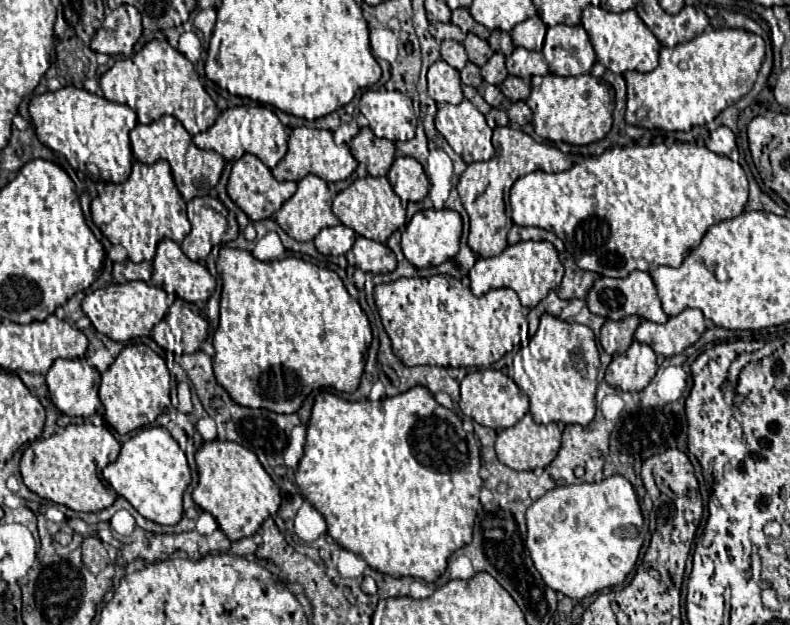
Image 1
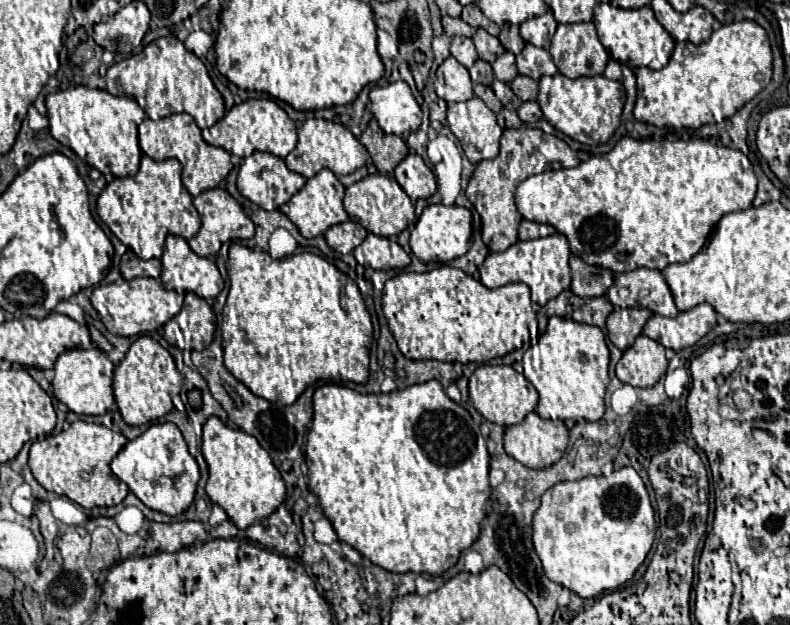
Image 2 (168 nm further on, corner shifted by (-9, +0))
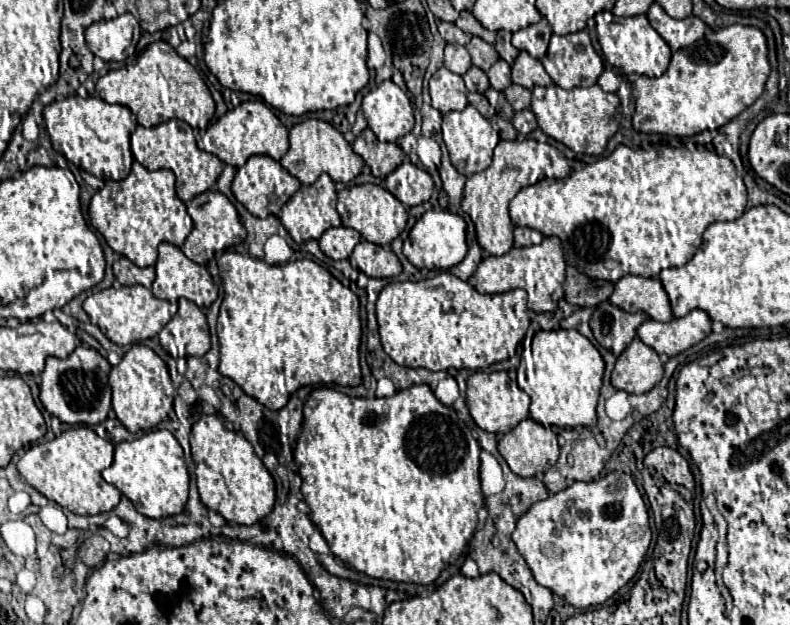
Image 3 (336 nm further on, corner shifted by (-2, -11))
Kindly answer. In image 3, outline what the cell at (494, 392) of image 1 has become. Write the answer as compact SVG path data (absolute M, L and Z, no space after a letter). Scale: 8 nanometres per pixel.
M475 372L467 380L467 392L465 392L467 408L477 422L479 428L487 432L511 432L521 420L529 416L529 396L513 382L507 372Z

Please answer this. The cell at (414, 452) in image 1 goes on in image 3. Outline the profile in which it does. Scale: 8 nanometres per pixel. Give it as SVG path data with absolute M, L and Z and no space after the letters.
M427 384L411 386L407 390L399 390L389 398L351 398L347 394L341 394L333 388L315 388L309 398L305 400L303 408L303 428L297 438L295 446L295 462L299 476L303 480L301 494L303 500L309 506L309 516L313 524L319 528L319 532L325 536L331 552L347 562L351 568L365 572L371 578L383 578L383 580L395 580L395 582L413 582L413 584L431 584L441 570L455 562L459 554L467 548L475 528L477 528L477 510L485 504L481 484L479 484L479 452L481 446L473 438L471 430L465 426L463 420L459 420L457 412L445 404L441 404L431 388Z

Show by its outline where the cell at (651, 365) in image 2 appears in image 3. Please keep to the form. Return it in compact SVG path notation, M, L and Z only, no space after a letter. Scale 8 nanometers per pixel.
M635 338L615 362L611 384L629 394L645 394L663 378L663 362L659 354Z

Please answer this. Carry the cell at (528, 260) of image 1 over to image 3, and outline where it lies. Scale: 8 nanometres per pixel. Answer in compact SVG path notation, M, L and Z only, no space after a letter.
M547 236L537 246L511 248L503 256L487 256L477 266L473 276L473 286L481 294L497 294L523 288L529 294L527 306L533 312L555 310L557 302L563 298L563 282L565 282L565 258L561 250L561 240L557 236Z

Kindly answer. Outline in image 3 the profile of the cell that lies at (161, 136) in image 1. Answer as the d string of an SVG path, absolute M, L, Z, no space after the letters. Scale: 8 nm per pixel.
M175 118L153 128L137 126L137 130L131 134L131 152L135 160L147 170L159 170L159 168L173 170L177 176L177 196L183 202L189 202L193 196L209 190L223 170L223 162L217 156L197 148L191 126Z

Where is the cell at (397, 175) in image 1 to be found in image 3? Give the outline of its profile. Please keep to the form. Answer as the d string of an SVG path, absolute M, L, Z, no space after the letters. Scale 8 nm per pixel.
M409 158L403 160L401 166L397 166L387 178L385 178L385 188L399 198L407 208L423 204L431 198L433 194L433 178L429 172L417 168L415 164L409 162Z

